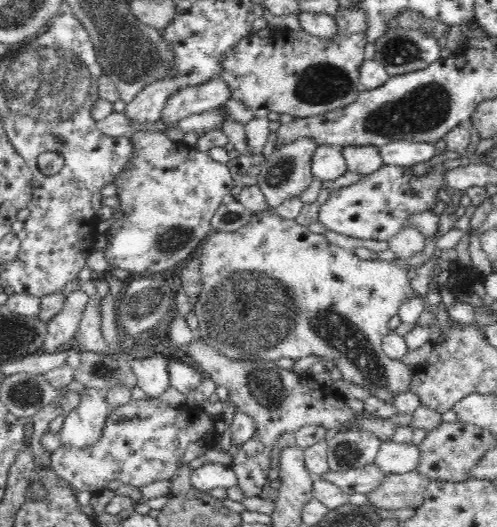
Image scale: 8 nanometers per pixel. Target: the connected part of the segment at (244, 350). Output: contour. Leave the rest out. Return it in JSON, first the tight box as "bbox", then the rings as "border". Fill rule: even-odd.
{"bbox":[193,205,465,404],"border":[[[452,205],[446,207],[443,211],[446,212],[446,210],[448,210],[448,212],[456,212],[454,216],[448,214],[446,224],[442,224],[442,226],[446,226],[446,228],[440,226],[439,219],[438,230],[436,230],[432,236],[426,238],[424,250],[422,250],[420,254],[405,259],[399,258],[395,262],[388,262],[376,258],[369,260],[359,258],[355,253],[348,252],[346,248],[328,242],[326,235],[311,232],[308,226],[300,225],[296,223],[294,219],[288,220],[282,218],[278,213],[274,215],[270,212],[253,214],[250,218],[250,222],[248,222],[246,226],[242,226],[242,228],[238,228],[238,230],[234,232],[213,232],[202,242],[197,252],[200,259],[199,271],[203,282],[203,292],[200,294],[200,299],[193,308],[199,320],[199,328],[196,333],[200,338],[206,340],[213,348],[216,348],[219,354],[231,360],[248,360],[256,363],[278,361],[280,358],[290,358],[296,361],[300,358],[306,358],[312,355],[315,357],[323,357],[324,361],[333,360],[335,367],[342,373],[342,378],[344,380],[365,386],[370,389],[372,395],[377,396],[380,400],[393,404],[392,399],[394,396],[409,391],[413,371],[412,369],[408,369],[400,361],[392,360],[392,358],[385,355],[383,352],[383,341],[385,337],[391,333],[389,328],[390,319],[399,314],[399,309],[406,302],[420,297],[420,294],[418,294],[416,290],[412,290],[412,286],[410,286],[409,267],[419,267],[429,261],[430,257],[434,254],[437,239],[453,228],[454,222],[465,213],[464,206],[460,206],[460,208],[456,206],[456,208],[454,208],[454,205]]]}

